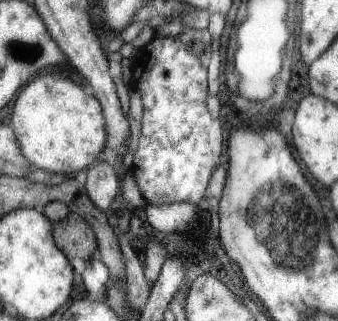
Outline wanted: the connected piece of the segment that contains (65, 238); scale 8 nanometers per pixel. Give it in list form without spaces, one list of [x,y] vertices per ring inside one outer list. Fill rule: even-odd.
[[[70,211],[66,219],[53,225],[57,246],[64,251],[69,261],[79,257],[87,263],[96,256],[98,250],[96,234],[81,215]]]

